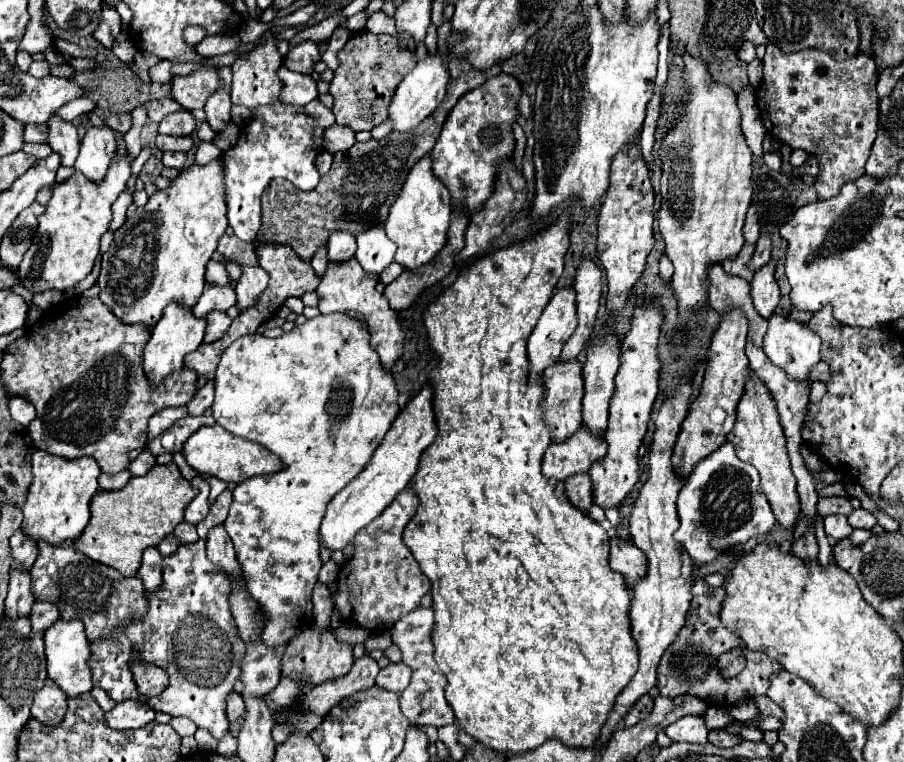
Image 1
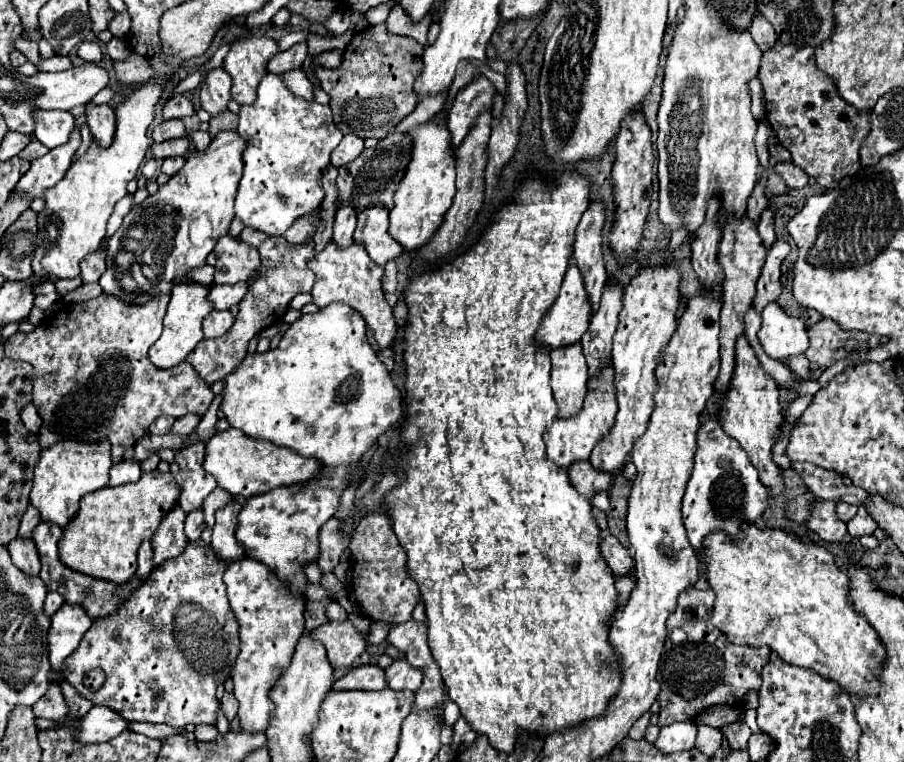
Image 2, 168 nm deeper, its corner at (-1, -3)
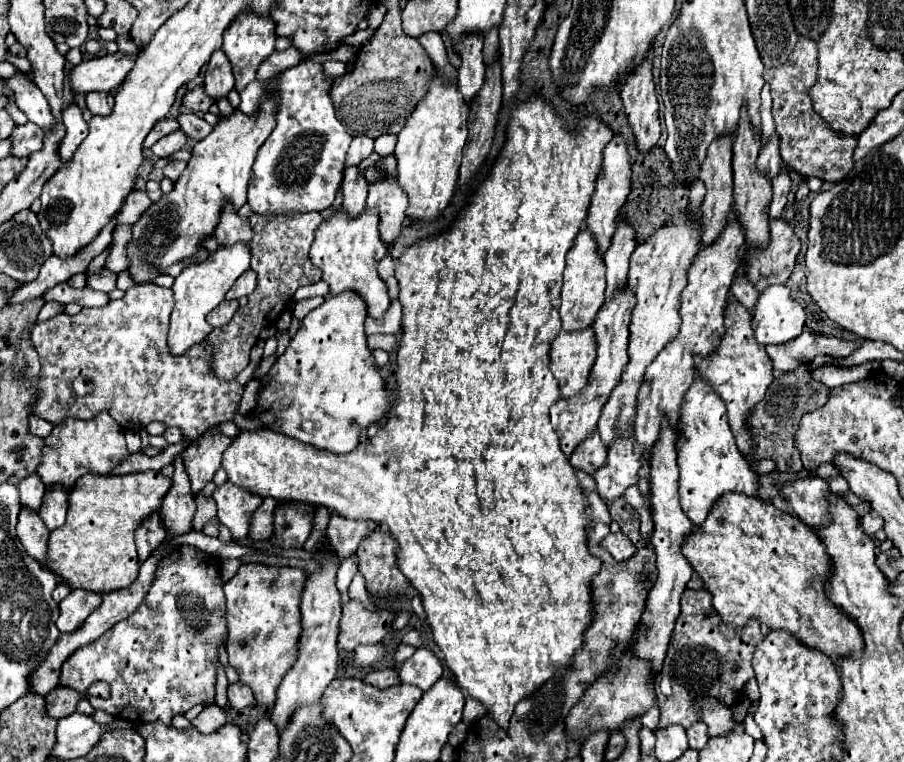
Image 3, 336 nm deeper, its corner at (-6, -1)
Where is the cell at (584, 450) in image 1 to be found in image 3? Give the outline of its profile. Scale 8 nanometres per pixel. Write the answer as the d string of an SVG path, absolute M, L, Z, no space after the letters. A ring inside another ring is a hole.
M628 288L622 290L622 292L616 292L614 298L604 302L604 306L596 314L596 320L594 320L594 326L592 326L594 332L596 332L598 356L596 356L592 374L588 378L588 384L582 388L582 392L578 396L568 398L568 400L558 400L550 408L550 420L552 420L552 424L556 424L560 448L568 458L578 444L582 444L588 436L592 436L596 432L596 424L600 420L602 408L604 408L606 400L610 398L610 392L618 386L622 370L628 364L626 346L628 346L628 322L630 322L630 310L632 308L634 308L634 296Z

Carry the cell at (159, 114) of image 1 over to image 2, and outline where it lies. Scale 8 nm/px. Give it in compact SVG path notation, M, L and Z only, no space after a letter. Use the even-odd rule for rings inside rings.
M173 94L169 98L169 102L163 106L163 116L167 120L169 118L185 118L185 116L193 116L193 114L195 114L195 106L185 94Z

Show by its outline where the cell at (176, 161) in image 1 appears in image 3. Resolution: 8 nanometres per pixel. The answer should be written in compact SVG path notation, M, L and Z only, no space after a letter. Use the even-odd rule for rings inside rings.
M168 162L168 166L164 168L164 176L168 176L170 180L178 180L180 178L180 174L184 172L184 168L186 168L186 162Z

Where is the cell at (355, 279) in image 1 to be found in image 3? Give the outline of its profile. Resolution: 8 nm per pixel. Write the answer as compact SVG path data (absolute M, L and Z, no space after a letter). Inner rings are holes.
M338 210L334 216L324 220L320 228L316 230L316 238L310 250L310 260L314 266L322 270L322 280L330 286L330 296L336 296L340 292L352 290L368 306L368 316L382 318L390 308L388 288L386 282L378 276L378 260L386 256L388 250L384 248L380 234L378 234L378 212L376 210L364 210L358 218L348 218L342 210Z

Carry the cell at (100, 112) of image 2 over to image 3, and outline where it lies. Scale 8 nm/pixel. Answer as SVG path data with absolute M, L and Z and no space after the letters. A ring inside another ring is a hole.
M90 92L86 94L86 106L94 116L108 116L114 106L114 96L110 92Z

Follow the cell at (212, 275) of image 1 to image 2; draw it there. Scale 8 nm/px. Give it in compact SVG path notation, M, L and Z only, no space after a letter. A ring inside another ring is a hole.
M205 264L201 268L195 268L187 274L189 280L195 280L195 282L203 282L203 284L213 284L213 274L215 274L215 268Z

